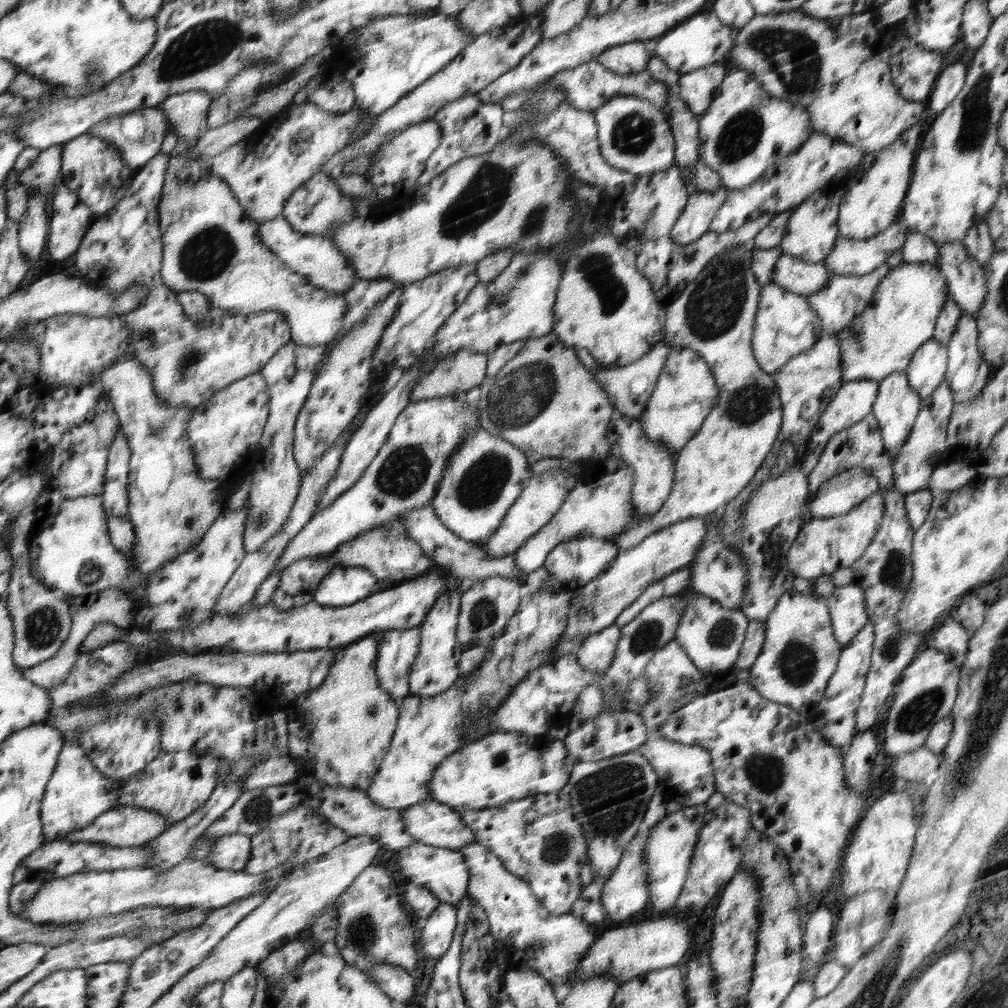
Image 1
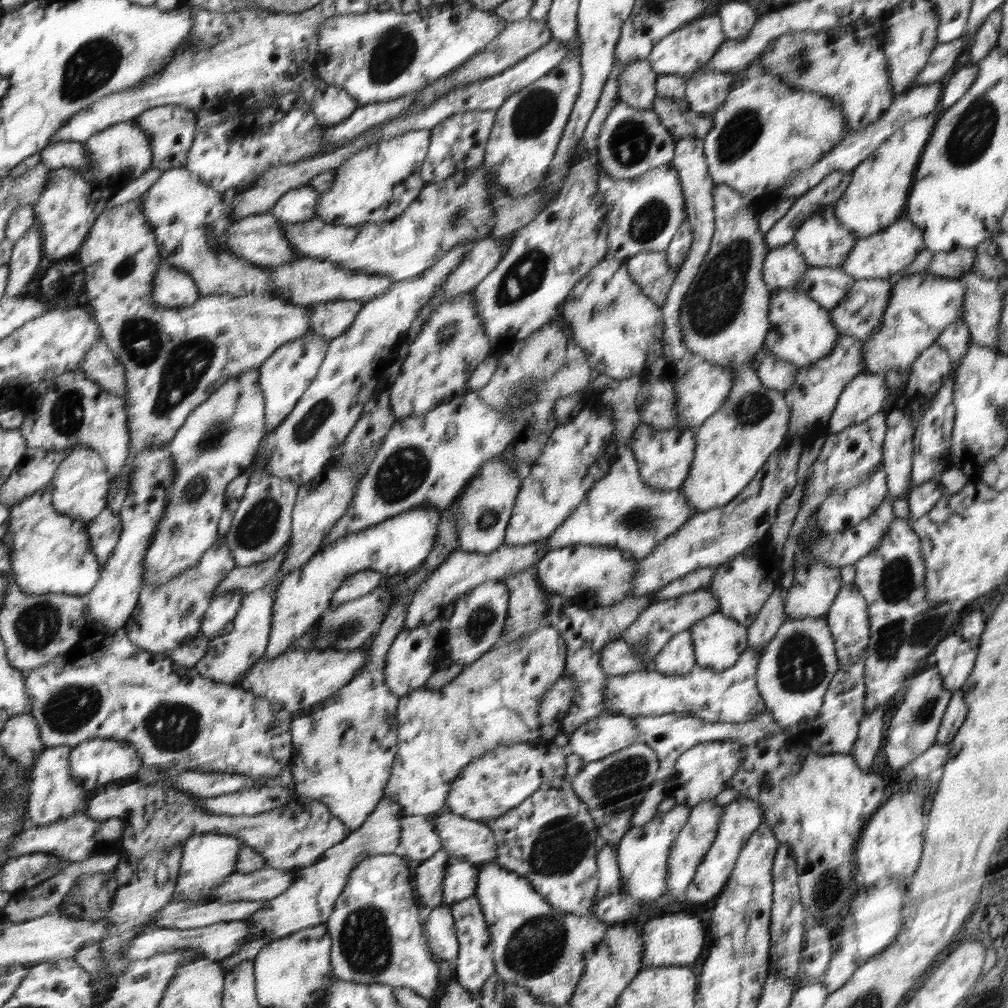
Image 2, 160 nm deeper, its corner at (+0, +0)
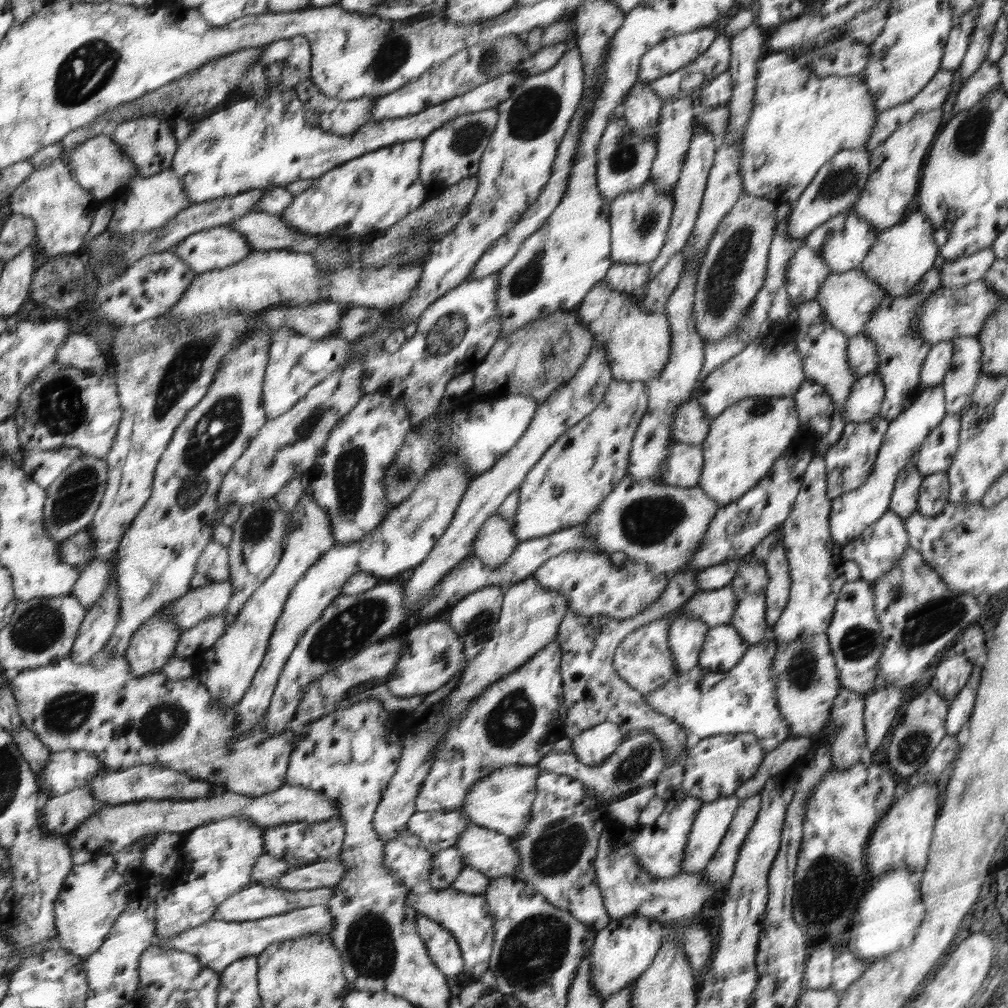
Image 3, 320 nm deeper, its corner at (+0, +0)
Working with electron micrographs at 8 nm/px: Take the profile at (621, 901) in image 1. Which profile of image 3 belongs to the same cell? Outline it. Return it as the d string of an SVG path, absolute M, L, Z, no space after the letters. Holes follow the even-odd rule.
M682 790L667 801L664 811L660 814L654 824L639 827L635 831L632 848L636 858L642 863L648 874L655 879L669 879L681 872L683 856L689 834L703 802L688 796Z

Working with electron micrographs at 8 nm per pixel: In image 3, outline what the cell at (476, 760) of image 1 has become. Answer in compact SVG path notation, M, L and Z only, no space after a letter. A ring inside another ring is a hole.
M511 764L493 770L487 777L475 782L468 791L462 810L470 822L478 826L499 831L500 834L519 836L531 821L535 797L538 796L538 778L542 776L542 767L535 764Z

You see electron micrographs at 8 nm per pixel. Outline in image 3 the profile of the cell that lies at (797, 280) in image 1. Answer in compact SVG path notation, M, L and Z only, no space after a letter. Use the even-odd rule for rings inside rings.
M852 269L848 272L831 272L826 277L815 300L823 306L828 320L850 337L863 332L864 325L875 313L886 293L883 287L869 279L862 269Z

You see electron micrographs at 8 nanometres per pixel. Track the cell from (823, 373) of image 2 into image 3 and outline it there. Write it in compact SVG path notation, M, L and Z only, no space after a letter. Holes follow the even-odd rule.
M862 333L850 336L848 342L850 344L847 348L847 357L855 377L874 373L879 365L879 352L875 343Z

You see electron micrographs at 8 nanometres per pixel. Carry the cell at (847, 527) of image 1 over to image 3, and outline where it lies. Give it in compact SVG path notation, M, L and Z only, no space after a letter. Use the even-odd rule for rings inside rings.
M888 510L874 525L868 526L863 533L840 547L844 560L854 561L860 568L861 577L867 583L874 583L889 570L896 566L910 545L910 535L907 533L906 522L895 511Z

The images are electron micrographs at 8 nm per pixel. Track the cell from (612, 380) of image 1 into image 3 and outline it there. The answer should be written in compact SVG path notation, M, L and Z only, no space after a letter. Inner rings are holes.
M692 398L683 402L674 414L671 432L675 441L688 445L702 446L704 438L708 437L708 429L712 425L712 417L705 416L698 399Z

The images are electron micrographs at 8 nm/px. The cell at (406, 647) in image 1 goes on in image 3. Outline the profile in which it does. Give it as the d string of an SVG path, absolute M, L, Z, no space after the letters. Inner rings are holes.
M440 620L425 622L410 629L408 635L402 637L403 656L394 672L384 680L386 686L397 698L416 698L418 694L430 694L442 688L467 665L463 655L463 640L451 626Z

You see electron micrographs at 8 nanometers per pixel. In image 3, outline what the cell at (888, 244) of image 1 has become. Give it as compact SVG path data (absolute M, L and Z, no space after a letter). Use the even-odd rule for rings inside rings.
M916 210L899 225L879 231L879 236L870 252L864 258L861 268L869 279L879 283L888 295L896 298L908 294L916 288L921 278L934 266L938 245L933 235L934 229L925 214Z

